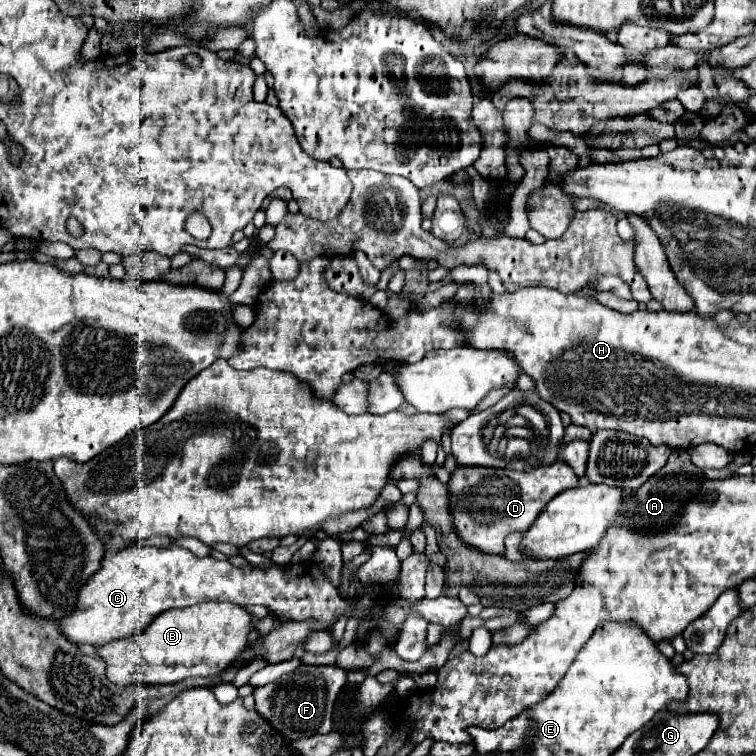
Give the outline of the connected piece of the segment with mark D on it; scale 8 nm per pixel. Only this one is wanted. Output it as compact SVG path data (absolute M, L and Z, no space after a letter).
M564 461L536 467L528 473L490 467L458 467L448 481L450 515L456 535L472 549L504 557L504 537L514 531L528 531L546 503L558 493L578 487L580 477Z

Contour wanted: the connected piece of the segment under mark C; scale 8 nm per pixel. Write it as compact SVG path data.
M132 545L124 547L122 551L106 551L100 571L96 571L96 575L92 575L92 579L80 587L80 595L76 597L76 611L60 621L60 631L70 643L102 647L114 639L140 633L156 615L168 609L182 609L208 601L236 603L240 607L264 605L286 621L316 619L318 631L328 629L340 615L358 615L358 641L362 641L366 633L374 629L382 631L388 643L394 643L400 633L392 625L384 623L384 601L376 601L370 609L360 609L360 603L352 605L340 599L338 589L326 579L314 561L268 569L238 569L230 561L216 561L212 557L198 559L180 545Z

